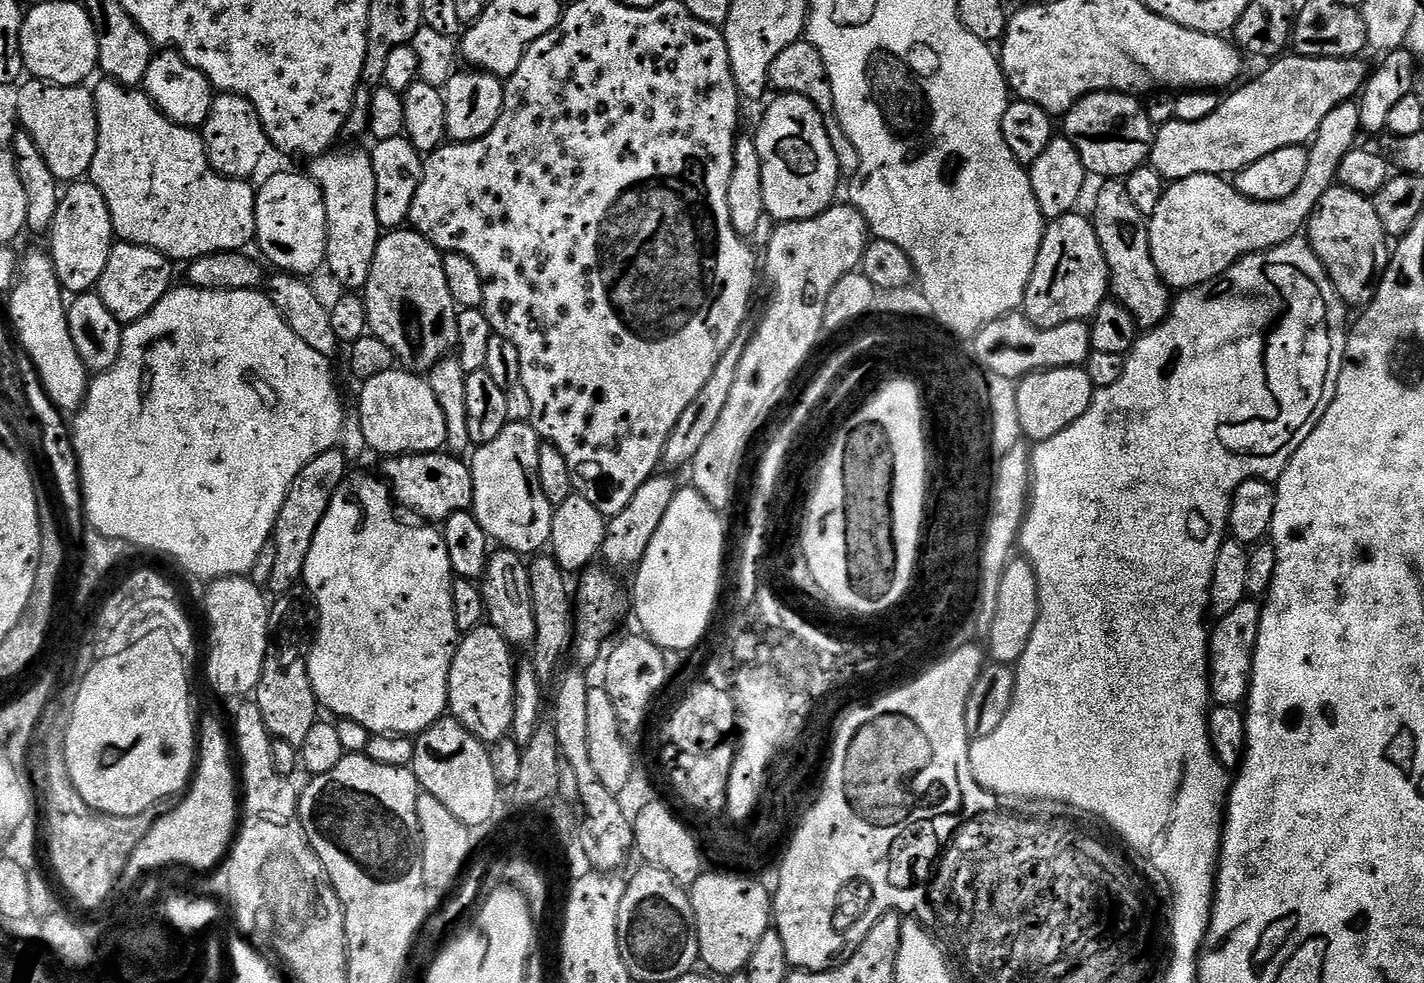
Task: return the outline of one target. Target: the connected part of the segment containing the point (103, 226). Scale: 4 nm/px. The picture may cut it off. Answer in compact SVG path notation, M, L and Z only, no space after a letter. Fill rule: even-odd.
M87 179L69 183L63 189L58 206L58 214L50 229L52 264L60 279L60 286L68 294L91 292L99 285L106 264L110 262L114 233L110 210L102 190Z

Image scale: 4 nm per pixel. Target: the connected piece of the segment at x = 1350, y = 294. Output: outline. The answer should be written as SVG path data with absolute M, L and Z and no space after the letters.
M1343 186L1326 190L1308 219L1306 239L1314 254L1318 254L1334 290L1345 305L1352 310L1367 308L1376 296L1376 287L1384 277L1390 259L1390 238L1382 230L1382 218L1378 218L1375 203Z

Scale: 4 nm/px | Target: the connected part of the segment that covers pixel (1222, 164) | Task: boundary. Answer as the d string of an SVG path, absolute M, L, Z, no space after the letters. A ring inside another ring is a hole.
M1285 54L1273 59L1269 63L1272 65L1257 80L1250 81L1245 88L1237 87L1229 91L1221 99L1218 110L1210 114L1210 118L1202 118L1202 122L1182 122L1175 119L1168 124L1159 125L1152 138L1150 167L1158 170L1158 174L1162 174L1168 182L1198 174L1228 178L1241 172L1246 166L1258 162L1258 158L1274 154L1274 150L1282 150L1295 144L1307 145L1322 126L1322 118L1326 118L1326 114L1334 110L1334 106L1349 103L1363 89L1370 75L1370 68L1362 61L1360 58L1321 60L1318 56L1295 54Z

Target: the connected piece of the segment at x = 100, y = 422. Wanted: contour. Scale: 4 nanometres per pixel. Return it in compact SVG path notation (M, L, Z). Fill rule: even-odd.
M191 286L173 287L158 302L158 306L154 306L154 310L150 310L150 314L146 314L142 318L131 321L124 328L124 338L122 340L122 350L120 357L114 367L109 372L97 375L95 379L88 385L88 396L84 399L84 407L75 413L74 419L70 424L70 435L72 445L76 451L76 457L80 463L80 486L84 494L84 514L87 523L90 525L91 531L99 532L102 536L109 536L112 541L121 542L125 540L128 544L137 544L140 548L149 548L152 552L165 552L168 556L173 556L186 571L192 576L201 576L204 582L220 580L223 576L248 576L252 568L258 562L258 558L262 554L264 548L269 547L270 541L273 539L276 531L276 519L282 510L282 506L286 502L286 494L290 490L290 486L294 482L294 478L298 478L298 474L302 474L302 470L309 464L318 454L326 454L331 448L340 448L349 457L355 458L366 452L364 435L360 429L359 419L352 418L348 424L348 416L344 413L344 400L340 397L340 392L336 389L336 380L332 377L332 364L330 360L320 354L318 350L308 346L302 339L298 338L294 330L290 328L284 320L282 313L276 309L274 302L268 294L260 290L234 290L233 292L215 292L214 290L206 290L205 288L193 288Z

